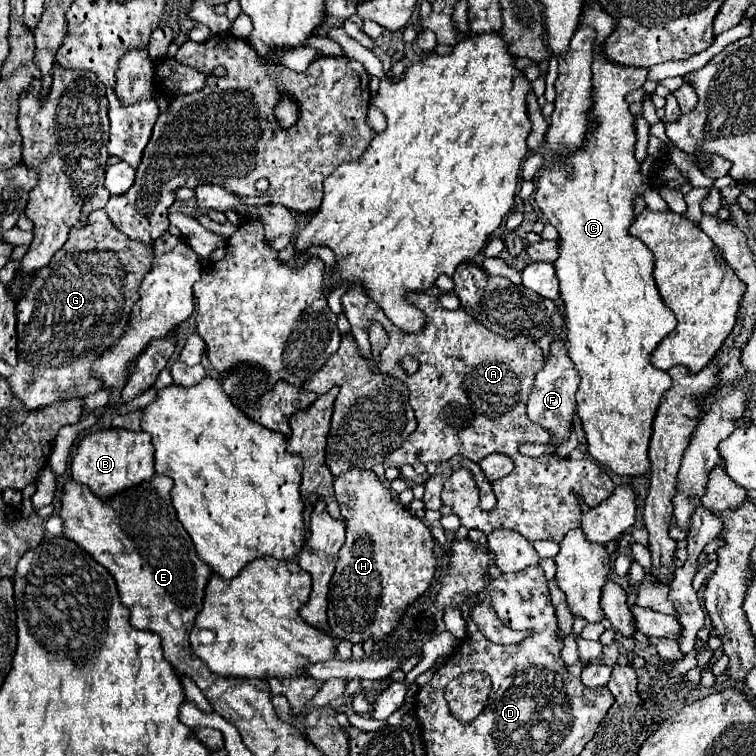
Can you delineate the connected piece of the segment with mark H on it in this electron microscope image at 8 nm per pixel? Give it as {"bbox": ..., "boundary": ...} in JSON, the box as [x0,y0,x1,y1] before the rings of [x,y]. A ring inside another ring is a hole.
{"bbox":[329,468,437,644],"boundary":[[[355,468],[345,472],[335,480],[333,490],[341,514],[345,516],[347,540],[339,550],[339,562],[329,588],[329,626],[337,638],[349,640],[353,644],[363,644],[369,638],[381,642],[399,626],[407,606],[415,602],[433,582],[437,566],[433,558],[433,536],[423,520],[393,500],[389,488],[383,486],[383,482],[371,470]]]}

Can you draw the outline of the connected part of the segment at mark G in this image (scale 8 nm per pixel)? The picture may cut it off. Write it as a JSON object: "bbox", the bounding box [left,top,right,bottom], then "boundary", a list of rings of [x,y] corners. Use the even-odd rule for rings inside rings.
{"bbox":[1,210,151,412],"boundary":[[[103,210],[99,212],[91,212],[89,216],[89,224],[85,228],[77,228],[77,230],[71,230],[71,236],[67,240],[67,244],[51,258],[51,264],[47,264],[47,268],[39,270],[35,276],[31,276],[31,284],[27,288],[27,294],[19,300],[19,306],[17,306],[17,358],[19,358],[19,364],[7,372],[1,372],[1,376],[9,382],[11,386],[11,392],[17,400],[21,400],[25,404],[25,410],[33,412],[33,410],[39,410],[39,408],[45,408],[45,406],[51,406],[59,400],[71,400],[71,398],[85,398],[87,394],[93,394],[97,390],[101,390],[103,386],[99,384],[99,380],[95,380],[91,376],[91,364],[123,334],[123,326],[127,326],[127,316],[131,316],[131,308],[135,306],[135,300],[139,300],[139,284],[143,280],[143,276],[147,274],[147,268],[151,268],[151,246],[147,244],[139,244],[127,236],[123,236],[113,224],[111,220],[107,220],[107,214]]]}

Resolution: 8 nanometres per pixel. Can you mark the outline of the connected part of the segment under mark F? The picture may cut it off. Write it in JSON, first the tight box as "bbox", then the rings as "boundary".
{"bbox":[527,338,579,446],"boundary":[[[559,338],[549,344],[549,356],[545,358],[545,366],[535,374],[535,384],[533,390],[529,392],[527,398],[527,416],[541,424],[543,428],[549,428],[553,434],[553,446],[559,446],[565,442],[571,422],[573,422],[573,412],[575,412],[575,392],[579,386],[579,374],[575,372],[575,366],[567,354],[565,338]]]}

